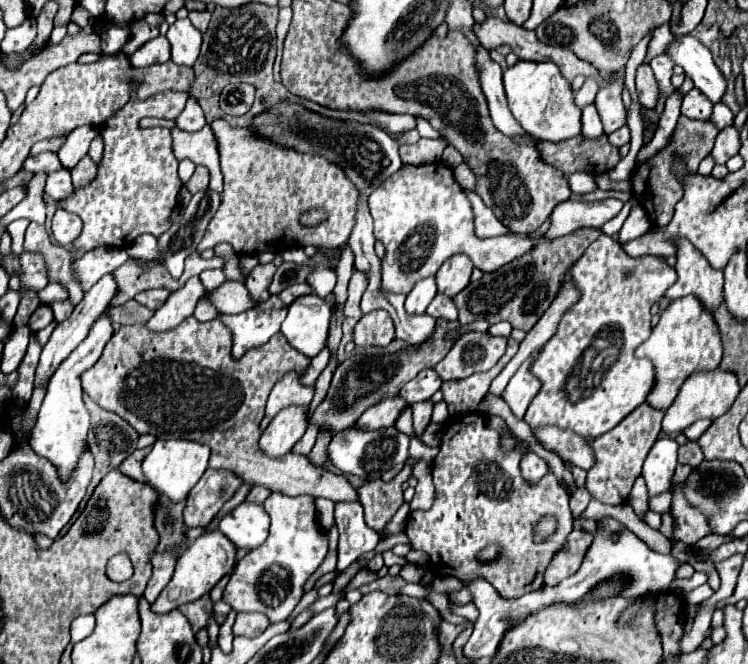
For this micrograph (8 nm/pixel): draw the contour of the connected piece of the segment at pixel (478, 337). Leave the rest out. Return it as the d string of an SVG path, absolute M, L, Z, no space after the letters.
M466 333L452 345L450 353L434 367L434 371L440 375L442 381L446 381L446 379L464 379L472 373L488 371L502 357L504 349L506 349L506 337L492 337L488 333Z

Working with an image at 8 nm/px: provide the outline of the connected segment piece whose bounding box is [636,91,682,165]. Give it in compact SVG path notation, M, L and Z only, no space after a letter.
M678 91L672 93L672 97L666 101L666 111L660 115L660 123L658 123L658 129L654 133L654 137L650 139L650 143L646 143L638 157L636 157L636 165L648 161L650 157L654 157L656 153L660 153L664 149L664 145L670 143L670 137L672 137L672 131L676 127L676 121L680 117L680 95Z

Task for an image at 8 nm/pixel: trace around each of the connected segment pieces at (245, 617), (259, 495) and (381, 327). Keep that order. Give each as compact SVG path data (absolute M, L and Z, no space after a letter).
M238 613L236 615L236 623L232 627L232 633L238 637L258 637L266 627L270 625L270 621L262 615L262 613Z
M252 487L248 497L246 497L246 503L262 503L272 491L266 489L266 487Z
M382 309L366 313L354 327L356 347L386 347L394 339L394 323Z

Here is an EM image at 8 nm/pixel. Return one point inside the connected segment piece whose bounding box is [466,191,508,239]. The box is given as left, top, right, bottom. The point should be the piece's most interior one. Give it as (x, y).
(486, 225)

